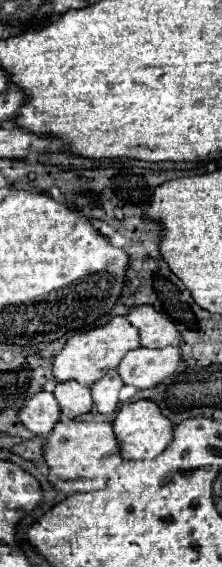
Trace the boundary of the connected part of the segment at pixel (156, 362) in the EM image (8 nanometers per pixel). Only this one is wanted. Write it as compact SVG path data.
M180 346L168 348L136 348L124 356L118 366L118 374L124 384L136 388L156 386L160 380L172 376L182 362Z

